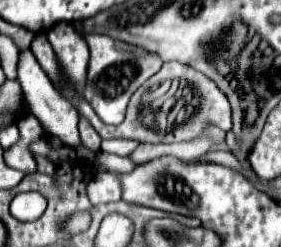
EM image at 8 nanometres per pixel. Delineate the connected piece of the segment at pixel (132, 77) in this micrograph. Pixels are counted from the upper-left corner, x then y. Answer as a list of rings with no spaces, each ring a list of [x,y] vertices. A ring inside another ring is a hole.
[[[85,34],[85,40],[89,44],[91,60],[89,60],[87,86],[85,86],[83,96],[105,124],[121,124],[125,118],[125,108],[127,108],[129,98],[145,80],[149,80],[153,74],[161,70],[163,60],[159,54],[145,52],[143,48],[125,44],[111,36]]]

